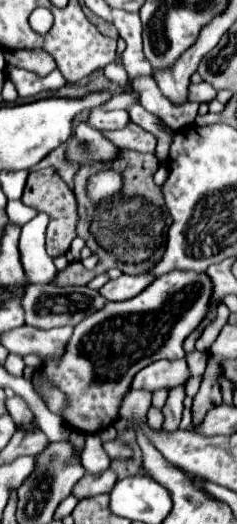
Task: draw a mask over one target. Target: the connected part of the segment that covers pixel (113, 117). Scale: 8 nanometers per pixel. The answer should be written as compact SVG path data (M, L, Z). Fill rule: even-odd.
M93 111L87 121L95 129L121 129L129 123L127 111Z

